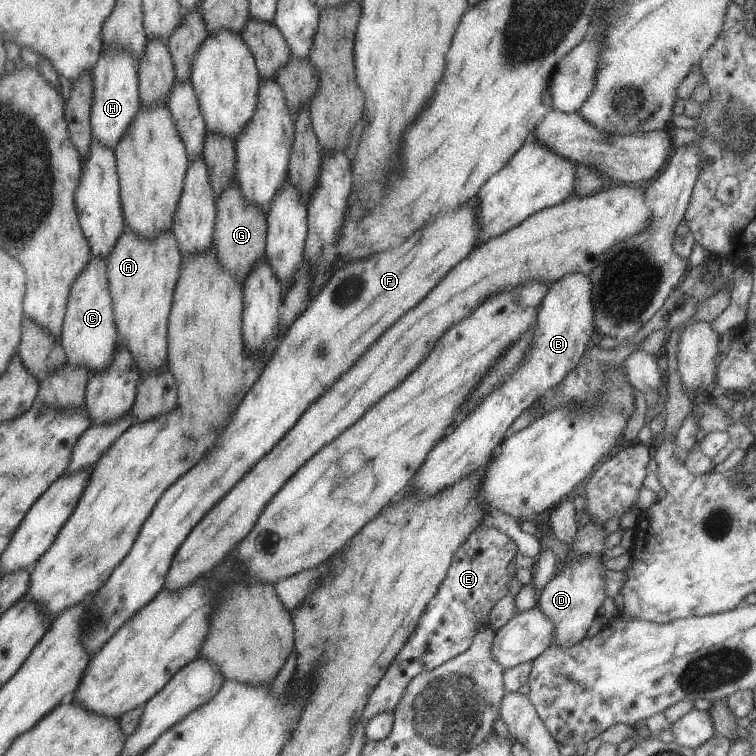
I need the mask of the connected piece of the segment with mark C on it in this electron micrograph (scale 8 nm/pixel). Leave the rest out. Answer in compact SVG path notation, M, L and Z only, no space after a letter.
M92 256L69 288L65 314L61 326L60 344L67 364L85 366L88 372L103 372L113 362L118 344L113 320L113 302L108 290L106 260Z

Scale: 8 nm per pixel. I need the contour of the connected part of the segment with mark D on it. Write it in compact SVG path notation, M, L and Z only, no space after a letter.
M570 553L565 562L559 565L557 574L538 592L536 606L553 624L552 646L573 646L587 634L591 622L599 616L601 604L606 596L601 576L601 572L605 570L603 561L600 554Z

